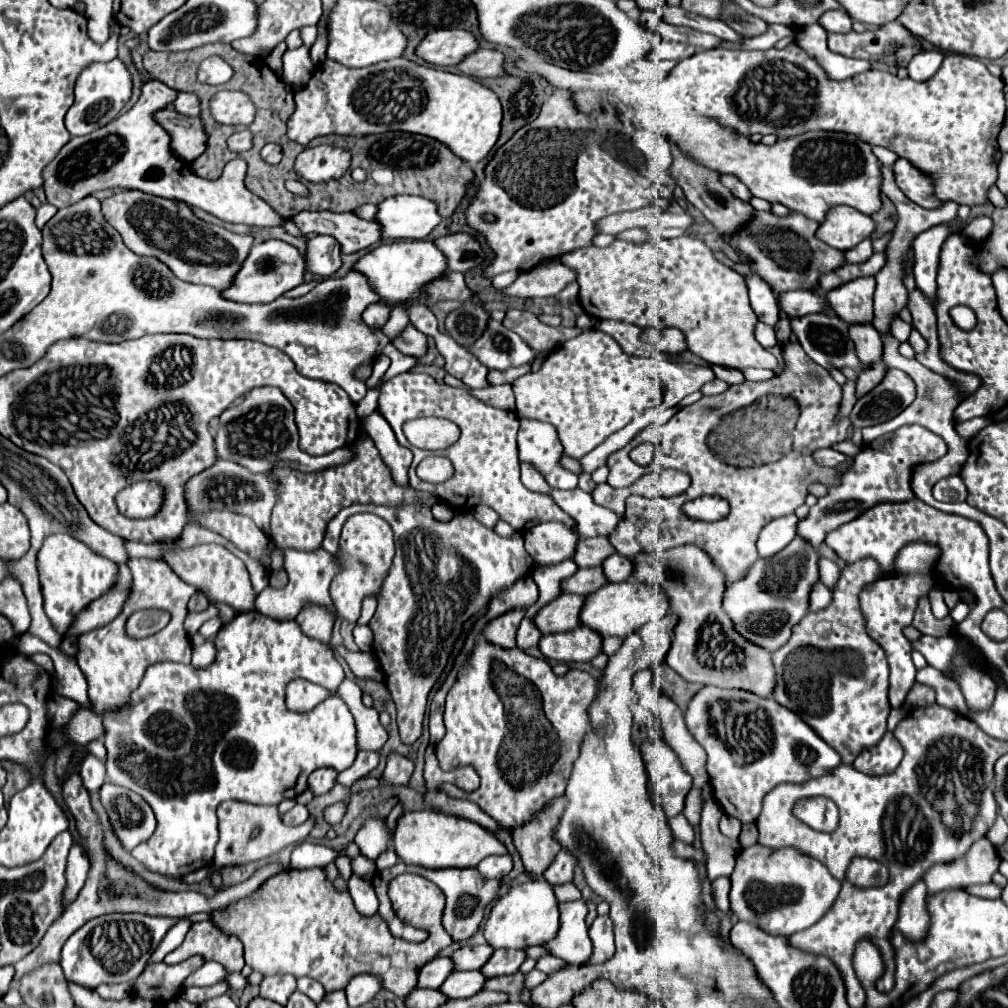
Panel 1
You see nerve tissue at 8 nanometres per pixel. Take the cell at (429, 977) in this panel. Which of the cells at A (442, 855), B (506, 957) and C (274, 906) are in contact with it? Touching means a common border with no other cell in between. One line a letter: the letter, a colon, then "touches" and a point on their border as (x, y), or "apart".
A: apart
B: apart
C: touches (423, 966)

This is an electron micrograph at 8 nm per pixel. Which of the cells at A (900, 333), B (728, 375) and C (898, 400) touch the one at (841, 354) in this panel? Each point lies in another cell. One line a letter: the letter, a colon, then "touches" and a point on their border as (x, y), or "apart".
A: apart
B: apart
C: apart

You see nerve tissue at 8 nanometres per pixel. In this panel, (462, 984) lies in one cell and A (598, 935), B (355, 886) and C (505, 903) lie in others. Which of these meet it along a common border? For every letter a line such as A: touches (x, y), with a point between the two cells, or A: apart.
A: apart
B: apart
C: apart

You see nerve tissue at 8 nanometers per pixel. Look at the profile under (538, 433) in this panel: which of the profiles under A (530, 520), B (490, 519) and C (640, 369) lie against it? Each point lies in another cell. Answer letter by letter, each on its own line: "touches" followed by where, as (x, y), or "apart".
A: touches (516, 442)
B: apart
C: touches (551, 425)

